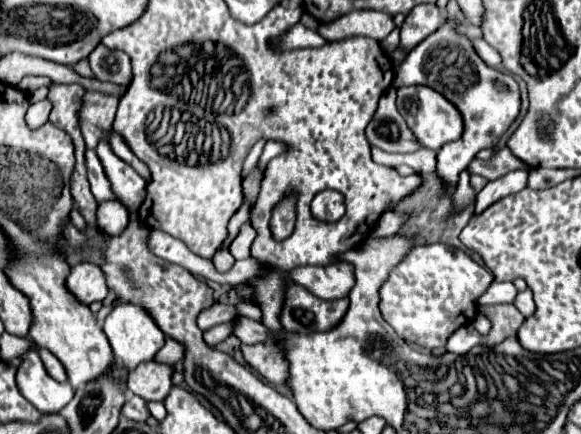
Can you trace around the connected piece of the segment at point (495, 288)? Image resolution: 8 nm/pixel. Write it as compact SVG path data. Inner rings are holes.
M494 280L492 286L478 298L478 306L488 306L488 304L512 304L516 298L518 290L512 282L498 282Z

